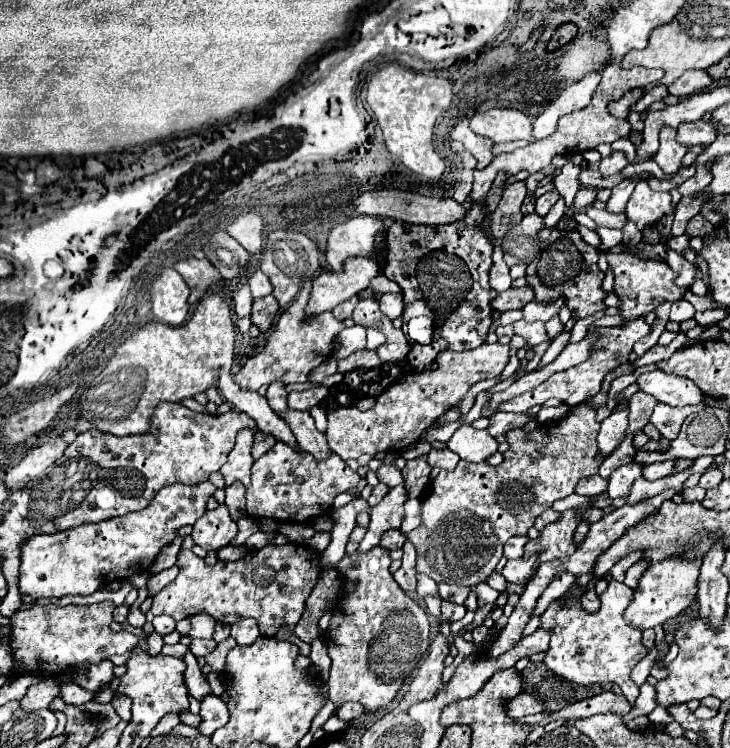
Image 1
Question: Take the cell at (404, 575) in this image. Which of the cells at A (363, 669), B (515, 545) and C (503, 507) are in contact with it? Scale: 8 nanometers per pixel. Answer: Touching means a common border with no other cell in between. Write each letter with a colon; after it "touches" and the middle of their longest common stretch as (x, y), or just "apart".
A: touches (401, 586)
B: apart
C: touches (416, 554)

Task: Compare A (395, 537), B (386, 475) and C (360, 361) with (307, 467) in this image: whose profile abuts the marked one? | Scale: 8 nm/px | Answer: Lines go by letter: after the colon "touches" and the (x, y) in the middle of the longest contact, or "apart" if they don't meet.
A: apart
B: apart
C: apart

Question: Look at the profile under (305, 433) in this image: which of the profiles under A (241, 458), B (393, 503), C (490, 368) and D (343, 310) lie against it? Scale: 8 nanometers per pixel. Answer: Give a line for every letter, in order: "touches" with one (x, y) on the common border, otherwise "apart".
A: apart
B: apart
C: touches (328, 443)
D: apart

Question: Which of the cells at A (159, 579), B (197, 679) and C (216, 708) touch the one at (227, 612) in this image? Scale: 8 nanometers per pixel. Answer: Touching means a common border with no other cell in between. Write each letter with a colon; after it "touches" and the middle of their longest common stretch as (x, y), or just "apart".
A: touches (170, 581)
B: apart
C: apart

